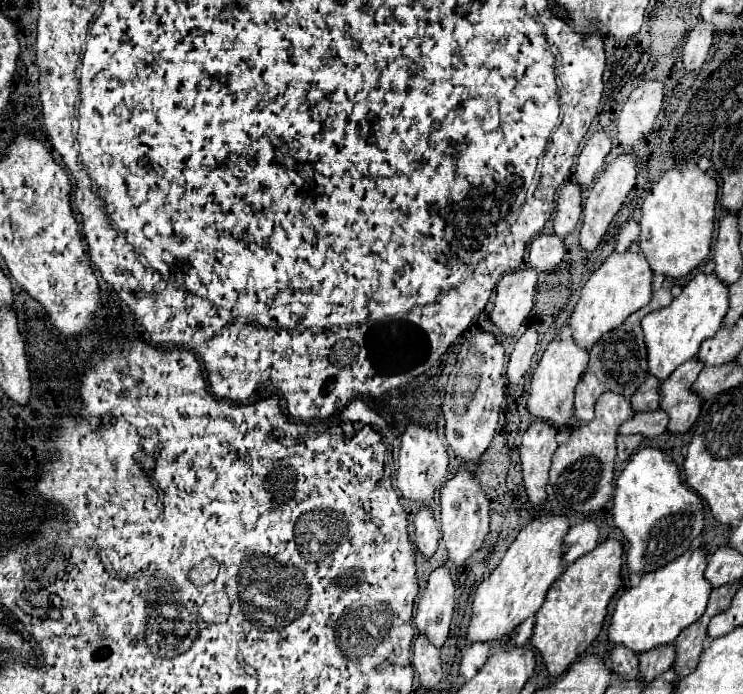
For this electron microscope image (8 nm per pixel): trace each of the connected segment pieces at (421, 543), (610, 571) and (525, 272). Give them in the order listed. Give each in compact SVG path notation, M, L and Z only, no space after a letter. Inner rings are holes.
M421 507L413 519L415 525L415 545L417 549L425 555L431 557L437 549L437 541L439 541L439 525L433 517L433 509L431 507Z
M607 539L597 549L571 563L549 587L545 603L535 615L535 629L531 635L531 645L541 655L549 677L559 677L565 673L599 635L607 615L607 605L621 587L621 565L623 545L617 539Z
M531 267L511 271L497 283L495 309L491 313L491 319L507 337L513 337L519 325L523 325L523 321L529 317L535 287L537 271Z

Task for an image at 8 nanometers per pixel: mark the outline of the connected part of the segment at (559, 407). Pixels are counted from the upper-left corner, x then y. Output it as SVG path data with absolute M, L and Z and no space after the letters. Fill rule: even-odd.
M555 339L543 353L539 365L533 371L529 393L527 393L527 411L541 421L547 421L555 427L565 427L573 417L573 397L575 385L587 369L589 353L575 345L571 339Z

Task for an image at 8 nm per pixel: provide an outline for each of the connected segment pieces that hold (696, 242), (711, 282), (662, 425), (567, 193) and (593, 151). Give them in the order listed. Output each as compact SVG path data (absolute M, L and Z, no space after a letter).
M685 163L667 171L649 191L641 207L639 247L647 257L653 275L681 279L689 275L711 251L713 217L717 201L717 181L695 163Z
M699 273L683 287L681 295L675 297L669 307L645 315L641 329L647 347L649 375L665 381L681 363L693 359L699 353L701 343L717 333L727 309L727 285L723 285L715 275Z
M661 409L647 411L647 413L635 413L631 419L627 419L619 427L619 435L635 435L635 433L639 433L639 435L651 439L655 435L661 435L667 429L667 421L669 421L669 417Z
M571 181L563 183L557 189L557 209L553 213L553 227L561 239L577 227L581 209L581 187Z
M597 131L587 139L587 143L583 145L577 157L577 165L575 165L575 177L579 185L587 187L593 183L595 175L605 167L611 147L613 143L605 131Z

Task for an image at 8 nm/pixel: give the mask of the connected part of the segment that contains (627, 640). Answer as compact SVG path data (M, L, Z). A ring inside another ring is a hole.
M695 549L683 553L679 559L671 561L663 569L643 575L641 583L633 589L627 589L617 601L607 631L609 643L625 645L637 655L673 643L677 635L685 627L695 623L705 611L711 593L711 585L703 577L705 567L707 567L705 551Z

